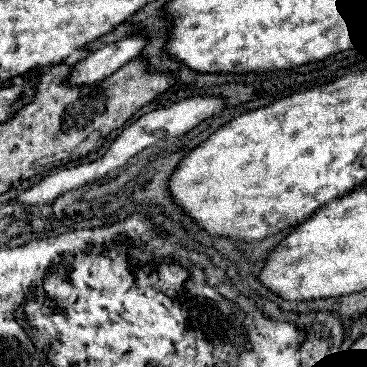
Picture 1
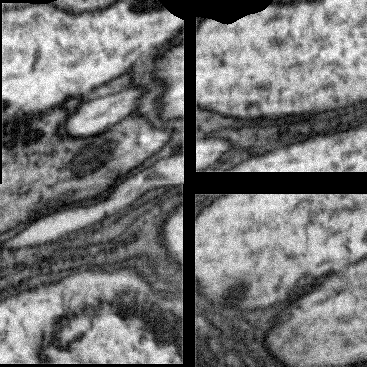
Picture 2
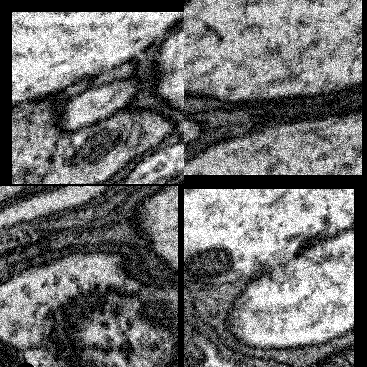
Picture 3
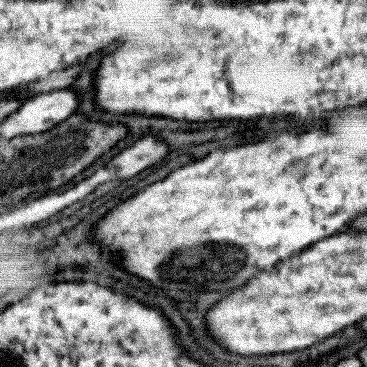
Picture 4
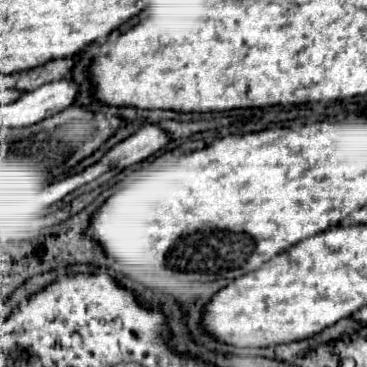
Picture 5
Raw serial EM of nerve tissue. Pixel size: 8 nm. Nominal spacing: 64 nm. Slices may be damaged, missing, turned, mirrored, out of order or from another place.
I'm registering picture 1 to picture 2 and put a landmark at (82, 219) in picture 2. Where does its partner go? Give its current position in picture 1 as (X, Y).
(73, 182)

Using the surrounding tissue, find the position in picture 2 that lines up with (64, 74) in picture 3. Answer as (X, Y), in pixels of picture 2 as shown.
(44, 97)

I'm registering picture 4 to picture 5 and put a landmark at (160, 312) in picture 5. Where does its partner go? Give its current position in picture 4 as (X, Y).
(146, 328)

